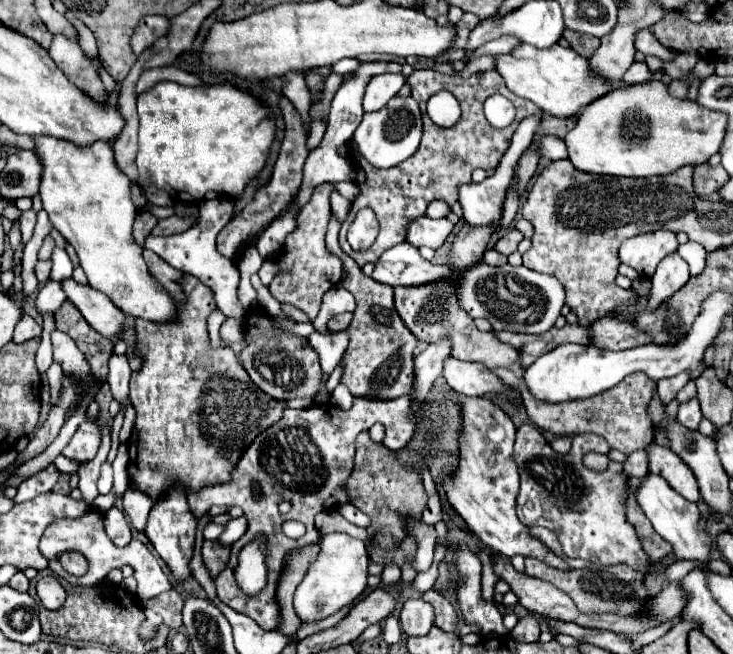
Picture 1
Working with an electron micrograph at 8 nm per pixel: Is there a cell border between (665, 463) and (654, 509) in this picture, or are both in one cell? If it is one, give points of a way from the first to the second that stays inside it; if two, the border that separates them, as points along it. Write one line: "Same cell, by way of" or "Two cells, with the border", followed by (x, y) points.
Two cells, with the border (649, 473), (660, 474), (663, 478), (667, 479), (669, 486), (673, 490), (683, 495), (683, 498), (698, 503)

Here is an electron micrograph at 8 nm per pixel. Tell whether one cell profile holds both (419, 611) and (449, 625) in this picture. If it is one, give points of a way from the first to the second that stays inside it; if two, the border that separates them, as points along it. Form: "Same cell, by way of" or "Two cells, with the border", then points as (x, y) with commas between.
Two cells, with the border (420, 598), (423, 599), (425, 602), (431, 604), (432, 609), (434, 609), (434, 625)

